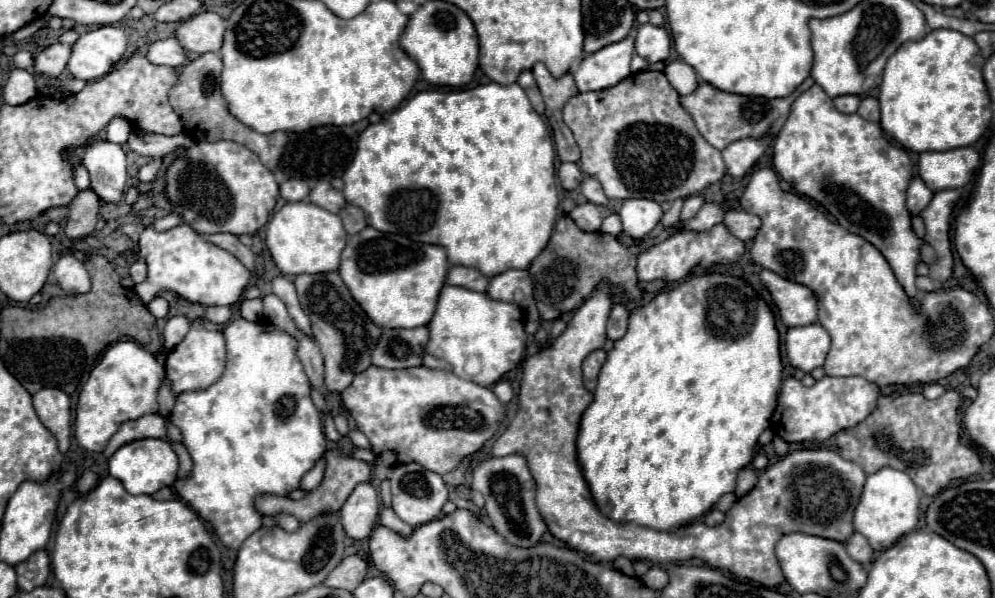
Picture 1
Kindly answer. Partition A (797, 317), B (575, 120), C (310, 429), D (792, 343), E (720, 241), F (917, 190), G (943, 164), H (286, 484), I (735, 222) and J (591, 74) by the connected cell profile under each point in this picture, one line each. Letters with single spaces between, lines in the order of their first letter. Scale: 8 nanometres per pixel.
A
B
C H
D
E
F
G
I
J

